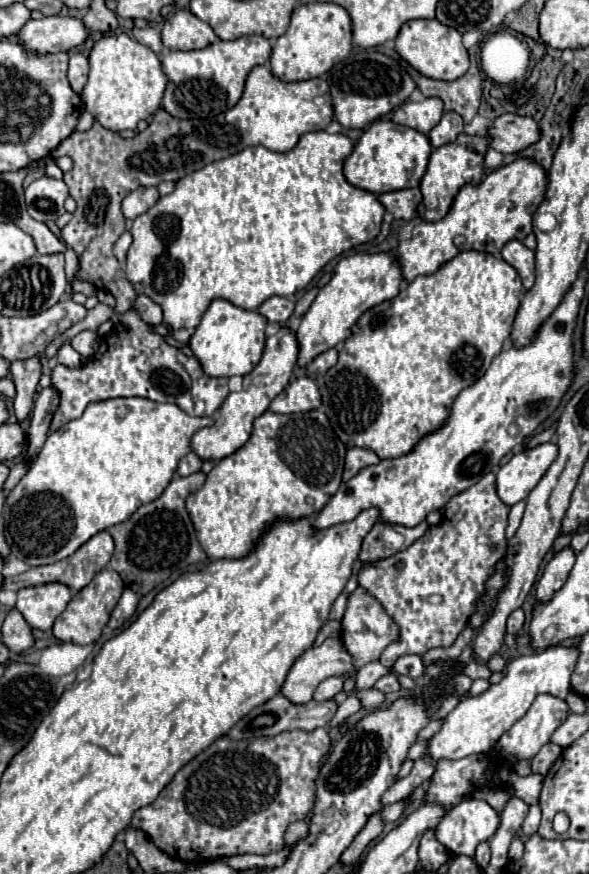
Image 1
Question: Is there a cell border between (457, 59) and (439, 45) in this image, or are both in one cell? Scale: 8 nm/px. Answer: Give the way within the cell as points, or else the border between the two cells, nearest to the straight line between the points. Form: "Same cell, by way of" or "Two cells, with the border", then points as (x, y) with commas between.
Same cell, by way of (455, 55)

